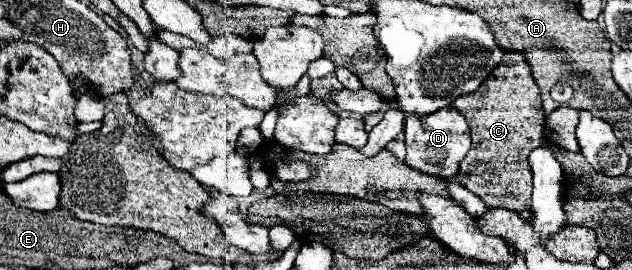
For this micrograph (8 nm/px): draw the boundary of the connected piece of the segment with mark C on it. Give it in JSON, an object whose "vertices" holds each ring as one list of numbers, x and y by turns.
{"vertices":[[507,51,503,59,515,61,501,61,477,91,463,95,451,105,467,119,473,141,471,151,461,161,457,181,475,193,489,209,503,207,515,213,531,213,533,183,527,157,535,147,541,145,545,111,541,109,543,103,539,87,531,75,525,55]]}

